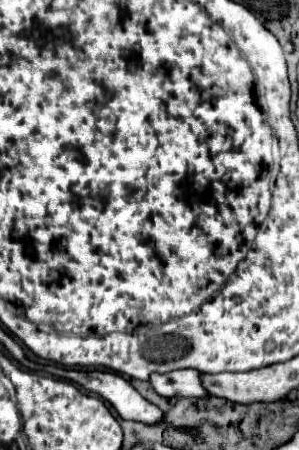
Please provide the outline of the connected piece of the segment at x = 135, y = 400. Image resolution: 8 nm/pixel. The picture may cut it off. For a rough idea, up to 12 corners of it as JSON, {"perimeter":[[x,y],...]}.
{"perimeter":[[40,369],[98,393],[122,419],[152,425],[164,417],[126,379],[98,369]]}

